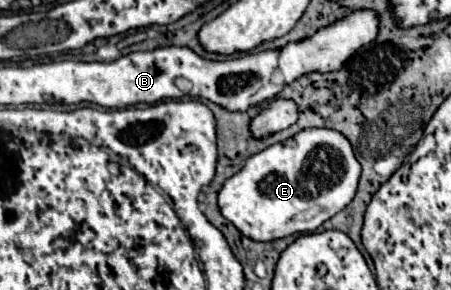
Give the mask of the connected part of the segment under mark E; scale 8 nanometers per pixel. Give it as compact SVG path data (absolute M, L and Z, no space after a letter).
M302 130L294 138L250 156L244 168L224 182L218 192L218 208L240 234L256 242L308 234L352 202L360 170L350 142L340 132Z

